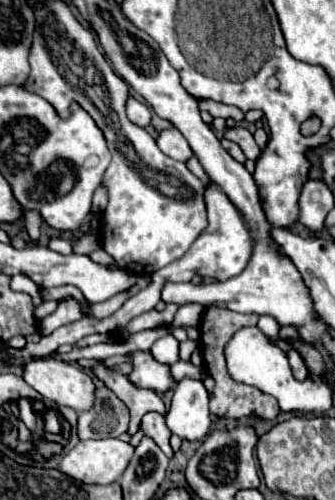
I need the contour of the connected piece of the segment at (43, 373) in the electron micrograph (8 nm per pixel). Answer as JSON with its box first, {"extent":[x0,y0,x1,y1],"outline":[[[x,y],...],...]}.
{"extent":[23,357,95,411],"outline":[[[37,357],[37,359],[31,359],[29,363],[23,365],[23,379],[37,393],[55,401],[57,405],[67,405],[75,411],[83,411],[93,405],[93,391],[95,391],[93,379],[73,363],[65,363],[55,357]]]}

